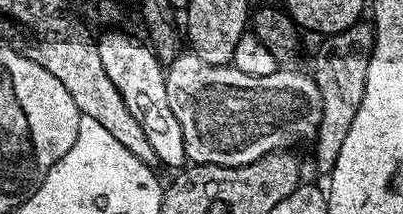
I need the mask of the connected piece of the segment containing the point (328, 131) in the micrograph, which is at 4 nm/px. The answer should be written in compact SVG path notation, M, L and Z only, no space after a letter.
M360 22L326 37L322 43L315 56L313 69L315 85L321 94L321 118L313 137L313 145L315 168L327 174L337 162L337 154L341 154L341 142L345 142L345 134L349 134L349 126L353 126L357 106L361 106L361 98L365 94L365 78L375 45L375 29L370 23Z

